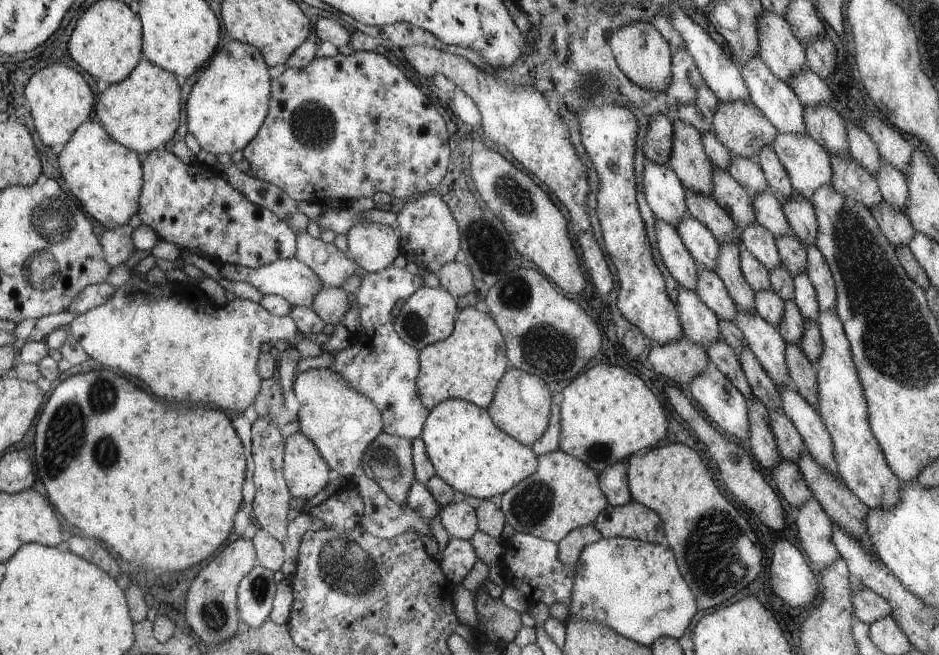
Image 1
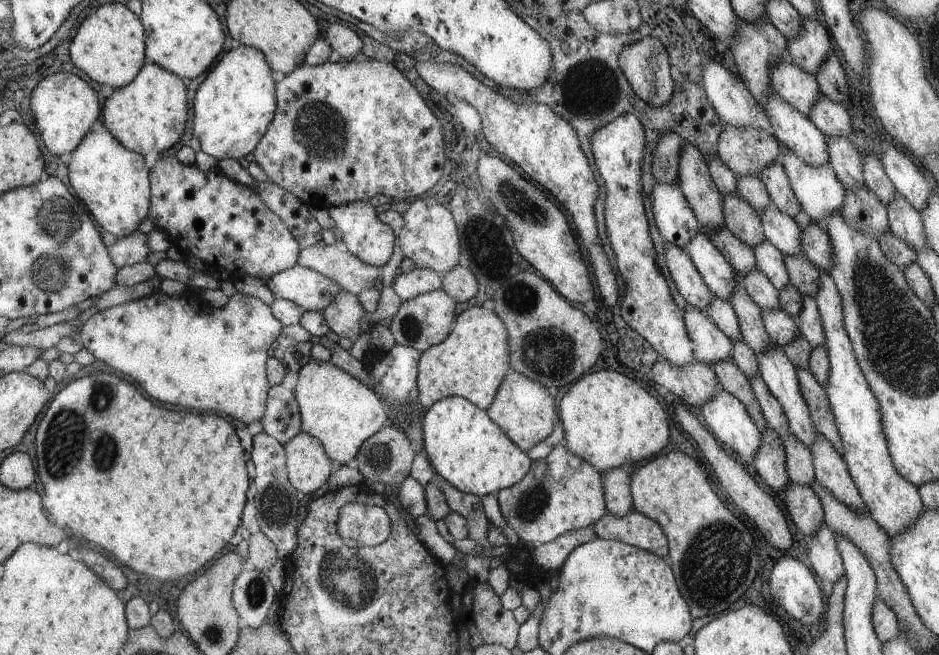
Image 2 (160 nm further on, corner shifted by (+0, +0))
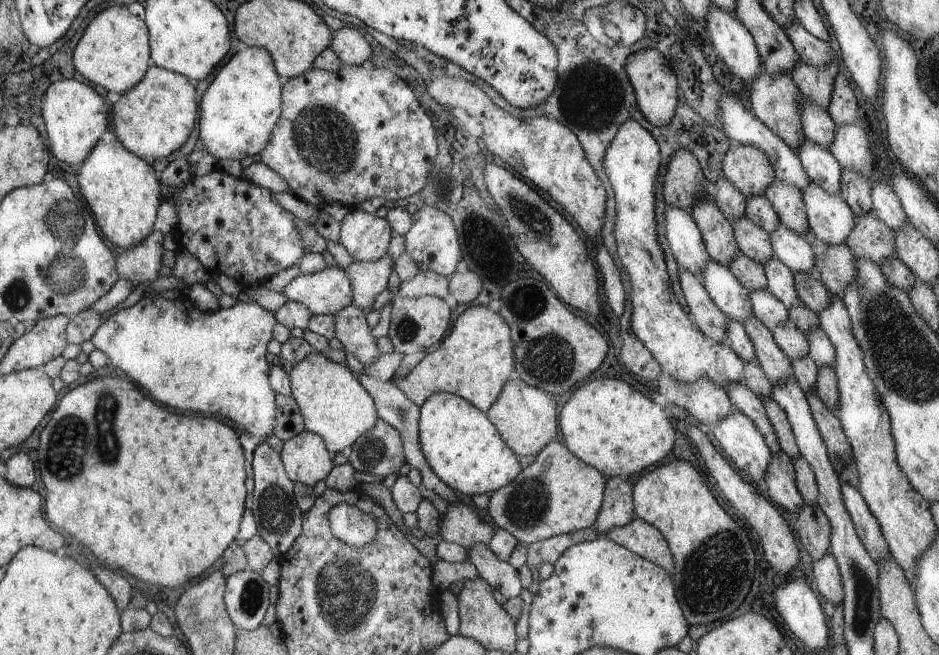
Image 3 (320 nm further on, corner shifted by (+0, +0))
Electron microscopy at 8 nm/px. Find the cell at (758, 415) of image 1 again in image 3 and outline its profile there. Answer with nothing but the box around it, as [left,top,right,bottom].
[765,450,803,512]

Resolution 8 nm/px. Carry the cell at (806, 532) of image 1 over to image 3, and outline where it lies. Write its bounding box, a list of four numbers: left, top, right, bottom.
[812,553,844,606]

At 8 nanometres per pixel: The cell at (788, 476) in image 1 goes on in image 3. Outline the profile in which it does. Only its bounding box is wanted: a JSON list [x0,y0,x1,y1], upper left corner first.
[797,504,831,562]

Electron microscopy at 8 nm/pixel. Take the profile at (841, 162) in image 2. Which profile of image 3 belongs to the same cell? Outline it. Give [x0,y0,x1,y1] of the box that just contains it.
[839,169,872,217]

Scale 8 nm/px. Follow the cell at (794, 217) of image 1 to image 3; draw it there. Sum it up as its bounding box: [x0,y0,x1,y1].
[816,242,856,301]

